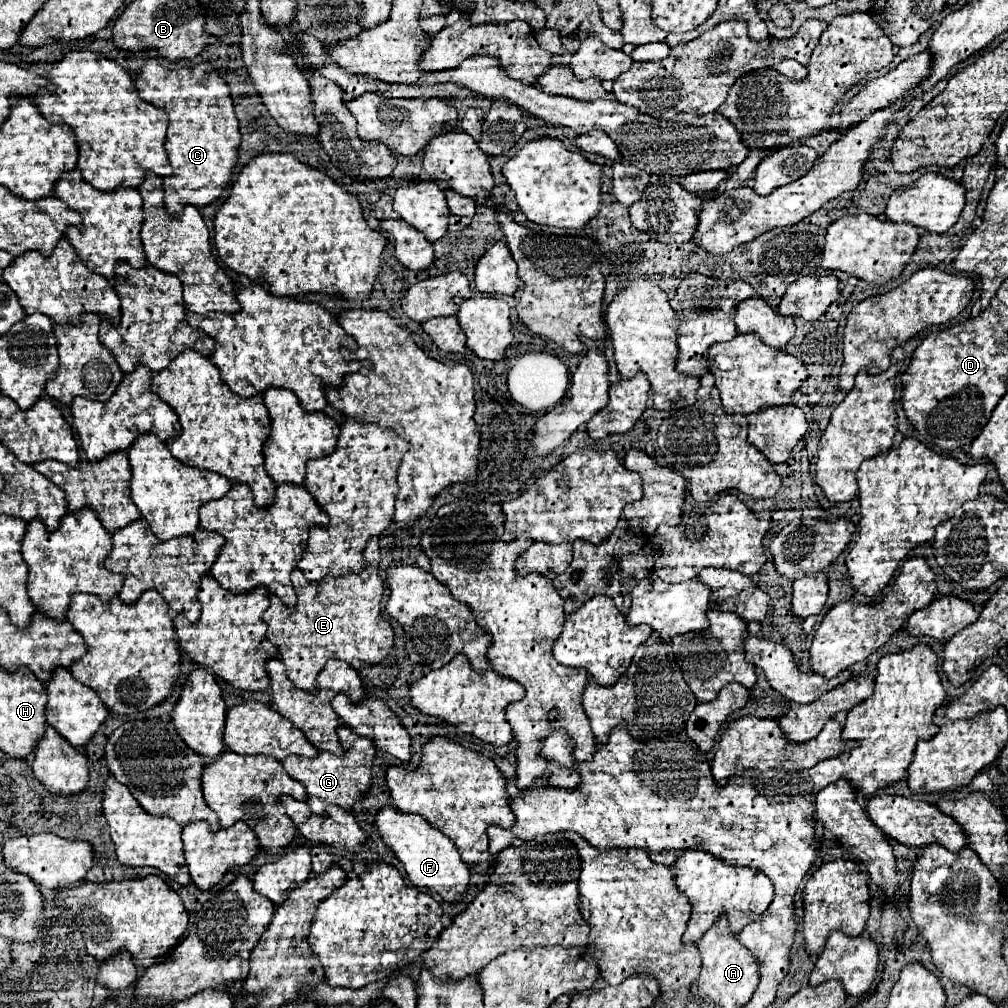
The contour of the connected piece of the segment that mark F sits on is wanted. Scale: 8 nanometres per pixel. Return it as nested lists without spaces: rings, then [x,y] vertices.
[[[386,806],[376,814],[376,826],[382,834],[382,840],[394,850],[398,860],[404,864],[406,874],[414,886],[436,890],[444,898],[444,902],[458,904],[458,896],[464,894],[470,886],[470,870],[462,862],[456,846],[448,836],[432,828],[422,816],[404,814],[392,806]]]

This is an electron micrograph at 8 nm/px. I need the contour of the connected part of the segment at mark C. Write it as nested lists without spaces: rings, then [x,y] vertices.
[[[148,58],[136,80],[136,90],[144,102],[164,108],[170,116],[166,152],[174,174],[164,178],[168,214],[180,214],[186,204],[202,208],[216,202],[232,178],[240,148],[240,130],[228,84],[212,66],[210,72],[202,68],[168,70],[158,60]]]

